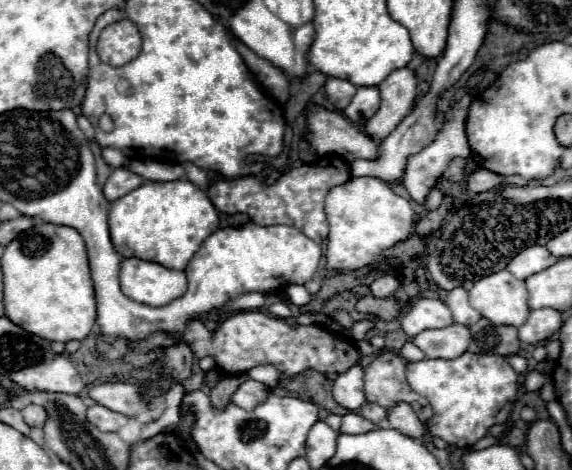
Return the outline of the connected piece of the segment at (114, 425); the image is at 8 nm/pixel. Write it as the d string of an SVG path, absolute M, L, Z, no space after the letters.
M93 404L87 410L87 420L91 424L95 424L101 432L115 432L119 430L123 424L127 424L127 416L119 414L119 412L111 412L101 404Z

